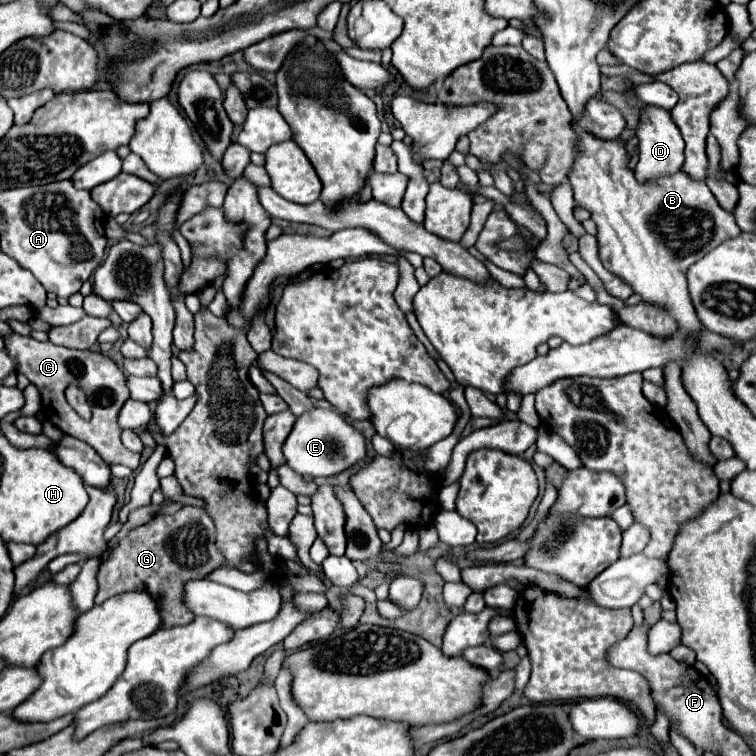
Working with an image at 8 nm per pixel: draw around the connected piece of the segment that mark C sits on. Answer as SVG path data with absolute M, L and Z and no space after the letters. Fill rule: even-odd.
M12 333L4 337L6 351L12 359L18 361L18 373L26 375L30 383L34 383L42 395L42 413L48 421L52 421L58 429L62 429L66 435L76 437L84 443L88 443L108 465L126 465L132 471L138 469L140 453L132 453L130 449L124 449L120 441L120 427L116 421L118 411L122 409L124 401L128 399L128 387L126 387L126 375L118 369L118 365L102 355L92 351L78 351L54 345L50 341L36 341L32 337L22 337L18 333ZM68 385L78 385L84 389L86 397L92 401L92 417L90 421L84 421L66 401L64 391Z

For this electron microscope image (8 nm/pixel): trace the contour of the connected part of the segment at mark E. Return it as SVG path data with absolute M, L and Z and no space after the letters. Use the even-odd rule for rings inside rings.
M314 407L296 419L296 423L282 447L282 453L286 457L286 465L290 469L294 469L296 473L310 475L310 477L330 477L330 475L338 475L338 473L354 467L358 461L362 461L368 453L366 447L368 447L366 437L358 429L354 429L344 419L344 415L340 415L338 411L332 411L332 409Z

